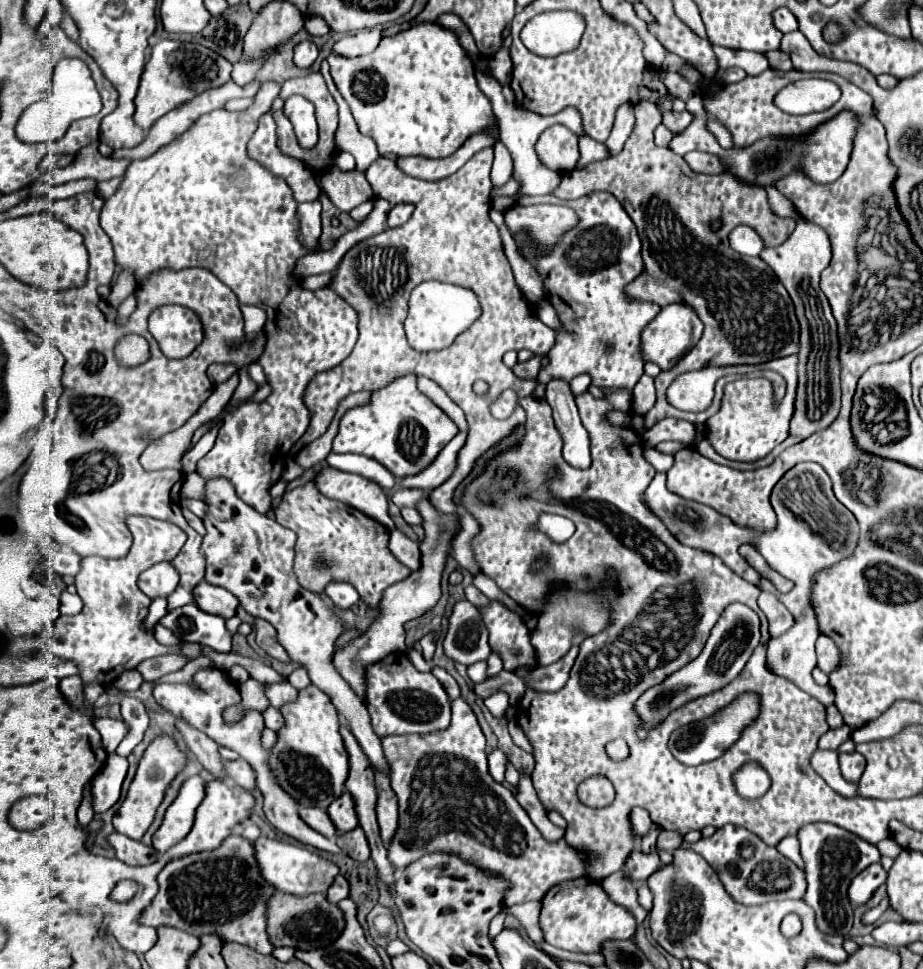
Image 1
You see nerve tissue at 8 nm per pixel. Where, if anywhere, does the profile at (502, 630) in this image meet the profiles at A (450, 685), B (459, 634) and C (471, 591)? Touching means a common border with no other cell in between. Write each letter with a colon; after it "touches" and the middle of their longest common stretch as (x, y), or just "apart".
A: apart
B: touches (486, 629)
C: touches (484, 605)

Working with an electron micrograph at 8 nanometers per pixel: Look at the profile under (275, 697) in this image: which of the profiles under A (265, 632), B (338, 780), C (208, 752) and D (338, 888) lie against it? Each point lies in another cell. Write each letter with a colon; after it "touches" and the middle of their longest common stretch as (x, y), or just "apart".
A: apart
B: touches (290, 700)
C: apart
D: apart

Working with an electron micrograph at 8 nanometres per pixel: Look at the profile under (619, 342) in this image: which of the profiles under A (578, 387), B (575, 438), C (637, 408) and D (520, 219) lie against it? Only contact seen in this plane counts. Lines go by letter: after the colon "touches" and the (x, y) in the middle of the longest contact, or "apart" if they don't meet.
A: touches (579, 374)
B: touches (558, 379)
C: touches (637, 382)
D: touches (559, 236)

